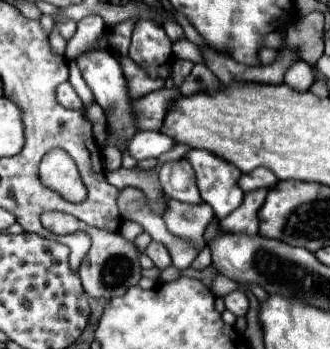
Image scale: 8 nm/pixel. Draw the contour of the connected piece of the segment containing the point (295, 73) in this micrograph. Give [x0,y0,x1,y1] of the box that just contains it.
[283,63,313,93]

